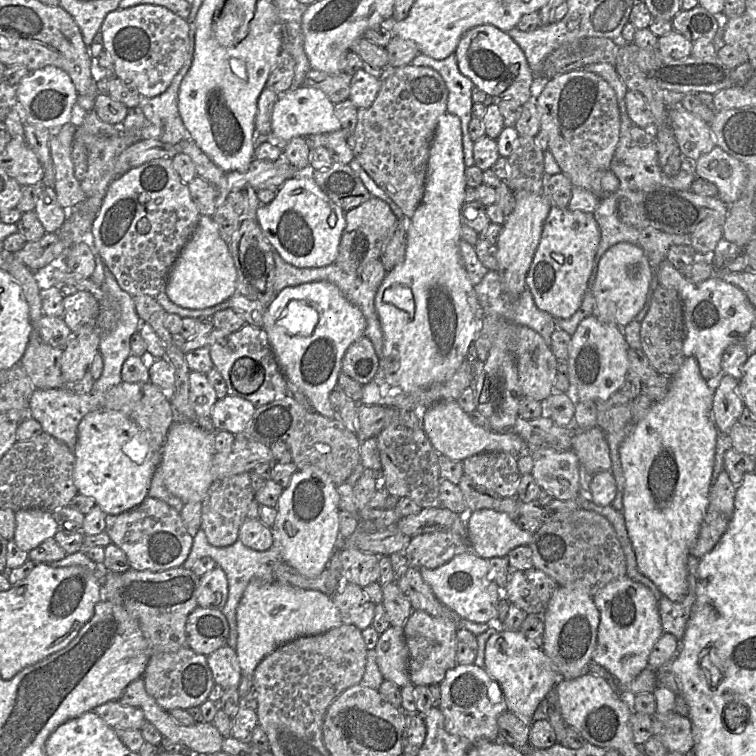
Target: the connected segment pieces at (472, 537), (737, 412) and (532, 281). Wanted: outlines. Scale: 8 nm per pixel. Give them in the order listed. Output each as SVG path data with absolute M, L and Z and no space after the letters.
M482 509L469 512L465 521L472 551L486 560L507 557L514 548L532 541L533 534L521 530L506 513Z
M722 374L713 396L713 420L719 432L727 435L739 421L745 407L738 394L739 381Z
M551 206L540 242L526 276L537 307L555 319L569 319L580 307L587 291L601 232L592 213Z

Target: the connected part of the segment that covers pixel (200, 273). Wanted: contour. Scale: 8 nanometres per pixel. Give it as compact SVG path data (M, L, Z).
M201 216L187 244L173 264L165 290L169 299L187 309L204 309L218 305L232 297L236 291L237 271L218 226L211 216Z

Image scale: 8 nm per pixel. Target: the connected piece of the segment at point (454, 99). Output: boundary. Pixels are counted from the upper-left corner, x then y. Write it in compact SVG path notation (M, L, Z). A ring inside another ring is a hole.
M453 53L443 60L424 56L416 68L428 67L437 71L448 89L447 112L459 117L462 127L464 162L466 167L475 165L474 141L469 134L469 123L472 119L472 89L474 83L463 75L458 67L456 55Z

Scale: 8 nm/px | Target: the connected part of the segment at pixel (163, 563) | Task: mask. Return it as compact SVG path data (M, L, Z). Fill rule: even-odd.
M149 496L128 511L107 515L105 531L112 543L124 551L130 568L138 571L159 572L180 567L193 544L193 537L188 533L180 513L166 502Z

